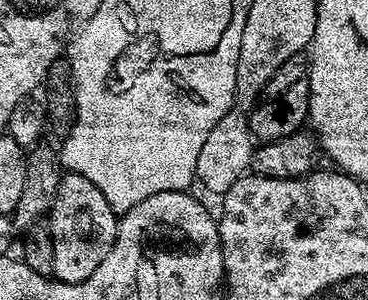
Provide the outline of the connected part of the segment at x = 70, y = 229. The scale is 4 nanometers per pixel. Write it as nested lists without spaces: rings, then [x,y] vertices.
[[[66,172],[60,178],[56,196],[48,213],[50,237],[52,238],[52,270],[53,279],[62,280],[66,284],[79,284],[108,258],[108,250],[112,250],[112,242],[116,242],[119,213],[108,206],[108,198],[75,172]]]

